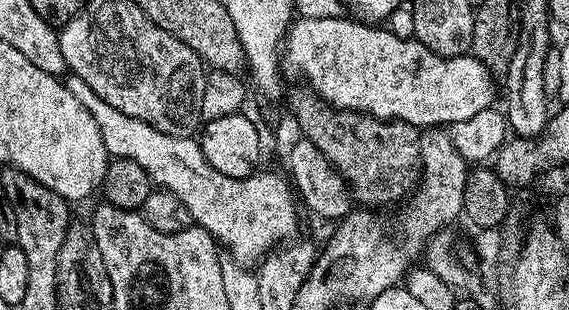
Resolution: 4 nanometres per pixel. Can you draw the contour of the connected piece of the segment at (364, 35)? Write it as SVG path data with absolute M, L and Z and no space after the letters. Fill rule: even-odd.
M347 17L330 23L330 31L334 31L334 71L338 71L338 79L346 83L350 95L370 103L370 113L375 116L400 119L419 129L438 129L491 110L492 76L473 54L442 59L413 37L405 39L382 27L365 27Z

